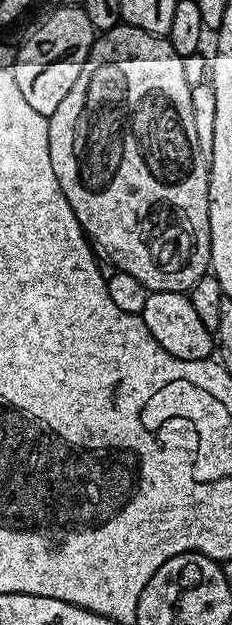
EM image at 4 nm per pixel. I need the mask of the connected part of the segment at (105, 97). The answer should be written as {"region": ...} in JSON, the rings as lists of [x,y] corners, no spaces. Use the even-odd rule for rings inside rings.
{"region":[[[123,23],[108,29],[91,46],[85,59],[85,67],[81,67],[81,75],[77,75],[77,83],[73,83],[69,95],[57,106],[57,111],[47,122],[49,127],[49,153],[53,159],[53,173],[57,175],[57,183],[61,183],[61,191],[73,207],[73,215],[79,221],[83,232],[96,246],[99,245],[111,256],[114,268],[120,273],[133,275],[133,279],[141,279],[141,283],[149,291],[173,291],[182,293],[190,291],[197,279],[208,276],[211,268],[211,232],[209,231],[209,161],[199,150],[201,139],[197,135],[197,123],[193,123],[193,95],[191,85],[185,79],[183,58],[173,51],[170,40],[154,33],[146,33],[144,29],[135,29]]]}

